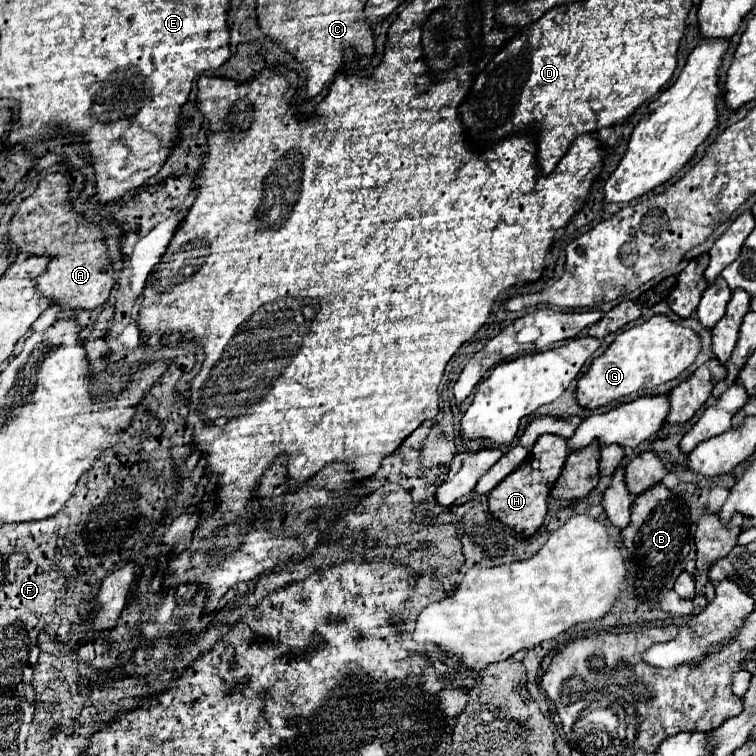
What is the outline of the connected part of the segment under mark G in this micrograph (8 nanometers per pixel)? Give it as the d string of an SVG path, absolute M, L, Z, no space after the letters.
M652 316L648 322L618 334L608 350L592 360L588 372L578 380L576 402L582 408L600 408L636 392L648 392L678 378L696 360L698 352L700 338L690 328L666 316Z

